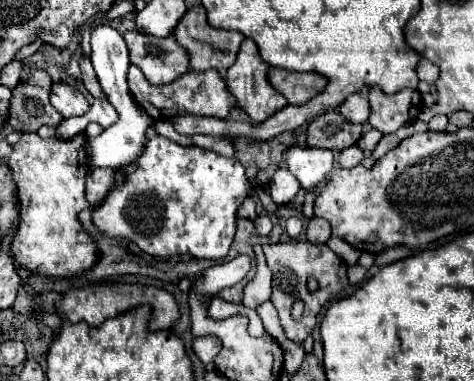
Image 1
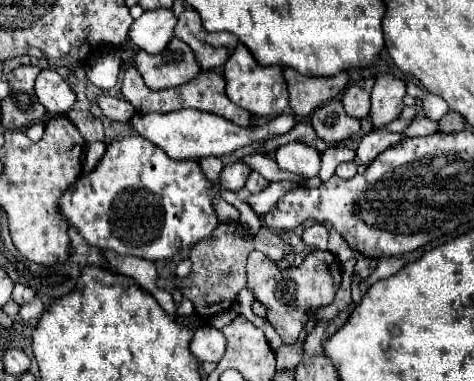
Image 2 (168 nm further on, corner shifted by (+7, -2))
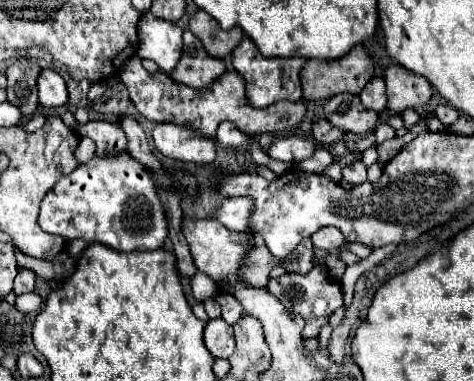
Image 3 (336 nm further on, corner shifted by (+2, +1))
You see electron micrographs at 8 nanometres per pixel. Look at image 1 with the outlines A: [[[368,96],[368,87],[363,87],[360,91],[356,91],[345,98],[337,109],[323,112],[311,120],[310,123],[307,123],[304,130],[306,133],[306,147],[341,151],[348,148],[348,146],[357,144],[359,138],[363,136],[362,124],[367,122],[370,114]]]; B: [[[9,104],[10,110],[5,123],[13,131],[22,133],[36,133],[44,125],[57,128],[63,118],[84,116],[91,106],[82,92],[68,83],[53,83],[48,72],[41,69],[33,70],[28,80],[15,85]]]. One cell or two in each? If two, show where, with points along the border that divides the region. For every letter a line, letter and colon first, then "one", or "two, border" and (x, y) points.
A: two, border (337, 109), (348, 121), (361, 124)
B: two, border (53, 83), (49, 94), (49, 102), (63, 117)

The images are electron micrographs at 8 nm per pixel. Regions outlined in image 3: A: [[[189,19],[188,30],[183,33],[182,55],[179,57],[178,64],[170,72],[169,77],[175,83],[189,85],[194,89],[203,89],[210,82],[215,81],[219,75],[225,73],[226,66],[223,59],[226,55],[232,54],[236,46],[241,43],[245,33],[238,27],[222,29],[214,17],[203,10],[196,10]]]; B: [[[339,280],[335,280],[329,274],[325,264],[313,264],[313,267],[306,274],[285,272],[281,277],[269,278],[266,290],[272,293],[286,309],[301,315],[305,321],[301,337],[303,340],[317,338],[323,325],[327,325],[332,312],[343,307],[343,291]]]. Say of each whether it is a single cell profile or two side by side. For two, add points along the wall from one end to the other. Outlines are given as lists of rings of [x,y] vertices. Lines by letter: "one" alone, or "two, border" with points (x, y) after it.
A: two, border (188, 30), (211, 56), (222, 59)
B: one

